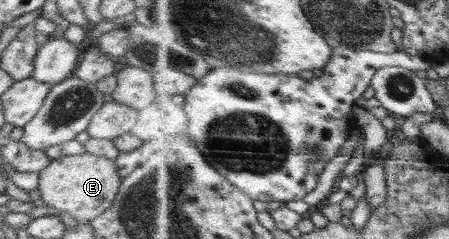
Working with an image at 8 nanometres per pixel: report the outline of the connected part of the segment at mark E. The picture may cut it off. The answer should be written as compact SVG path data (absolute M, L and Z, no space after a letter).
M88 152L60 156L38 172L40 201L58 213L67 213L78 221L92 221L104 213L120 189L120 176L113 160Z

